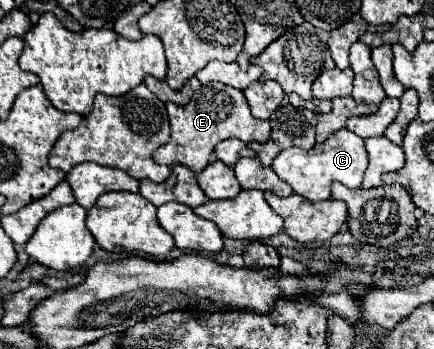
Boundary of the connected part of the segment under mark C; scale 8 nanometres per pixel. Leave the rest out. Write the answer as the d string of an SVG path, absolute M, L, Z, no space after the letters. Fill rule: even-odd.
M348 129L336 131L328 141L314 145L310 151L302 149L284 149L272 163L272 169L280 179L292 185L294 193L306 197L308 201L324 201L330 197L332 181L340 181L350 189L358 189L362 185L362 177L368 169L368 153L364 149L364 139L354 135Z

